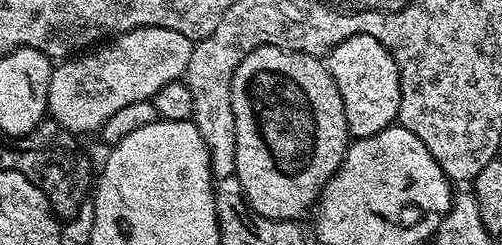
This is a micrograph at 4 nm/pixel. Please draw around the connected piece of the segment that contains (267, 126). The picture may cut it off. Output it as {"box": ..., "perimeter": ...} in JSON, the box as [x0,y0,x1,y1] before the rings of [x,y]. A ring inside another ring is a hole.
{"box":[232,46,350,222],"perimeter":[[[259,46],[250,52],[238,64],[232,77],[232,107],[234,108],[234,132],[236,133],[236,173],[235,177],[242,184],[248,202],[267,218],[275,218],[278,222],[300,220],[304,213],[311,211],[320,201],[320,193],[330,179],[336,175],[336,169],[342,164],[344,153],[350,145],[350,135],[346,124],[346,112],[342,104],[342,96],[338,92],[338,84],[334,84],[334,76],[330,76],[327,65],[315,54],[300,54],[296,50],[283,50],[277,46]]]}

